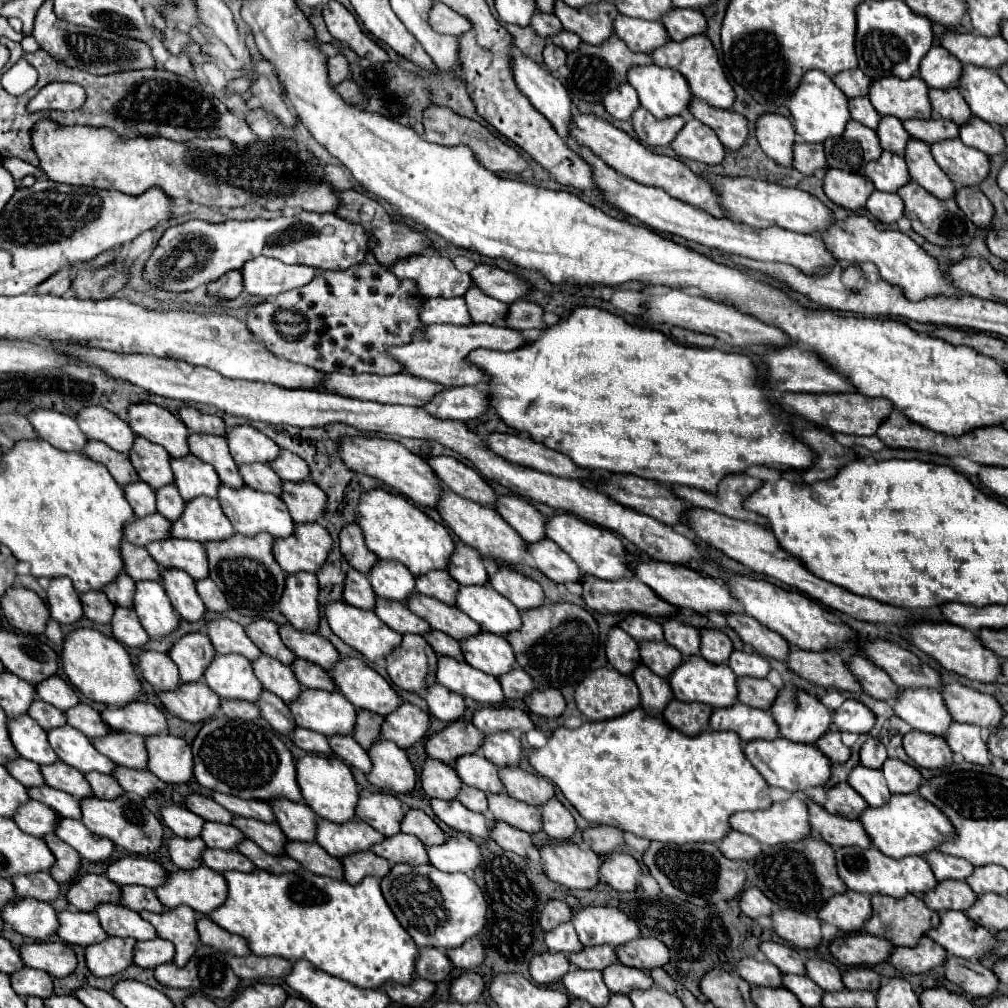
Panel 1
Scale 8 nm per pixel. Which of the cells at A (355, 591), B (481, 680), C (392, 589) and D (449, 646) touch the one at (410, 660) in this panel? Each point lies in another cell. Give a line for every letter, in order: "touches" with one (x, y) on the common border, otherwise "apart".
A: apart
B: touches (436, 669)
C: apart
D: touches (431, 646)

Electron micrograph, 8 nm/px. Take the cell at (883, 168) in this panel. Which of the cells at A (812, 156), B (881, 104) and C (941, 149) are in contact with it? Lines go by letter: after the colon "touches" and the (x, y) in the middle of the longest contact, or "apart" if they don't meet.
A: apart
B: apart
C: apart

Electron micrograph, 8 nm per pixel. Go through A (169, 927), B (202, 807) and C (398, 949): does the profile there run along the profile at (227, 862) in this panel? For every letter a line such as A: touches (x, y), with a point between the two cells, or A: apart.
A: apart
B: apart
C: touches (240, 871)

